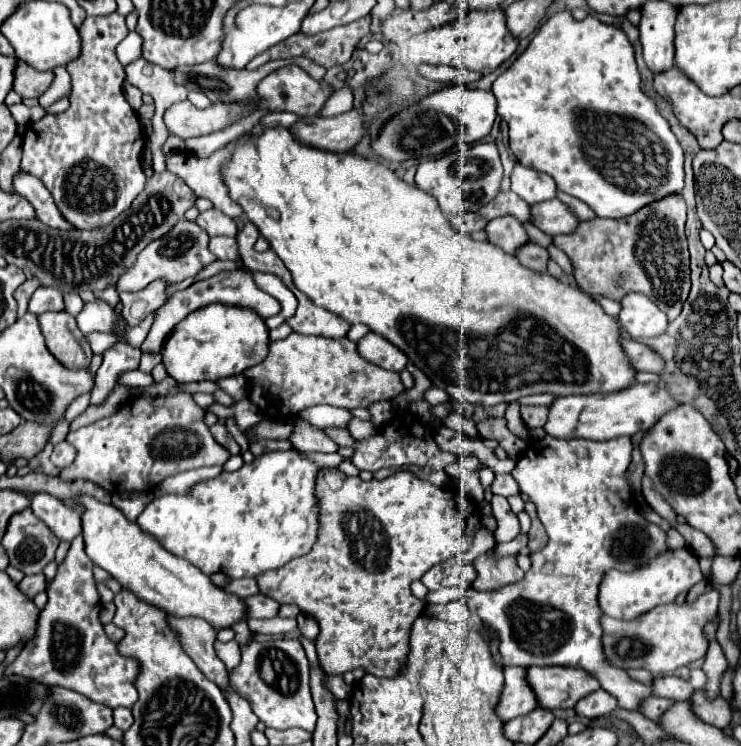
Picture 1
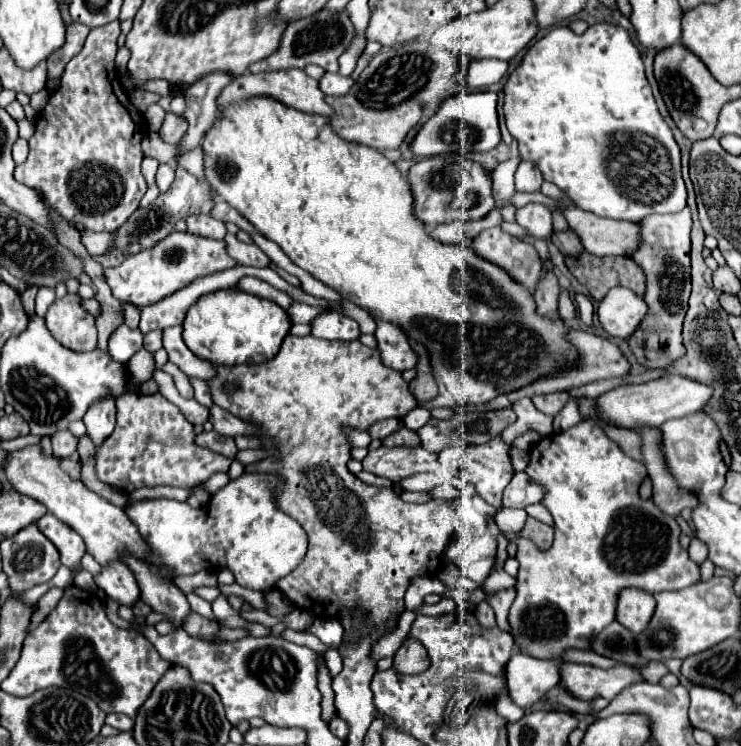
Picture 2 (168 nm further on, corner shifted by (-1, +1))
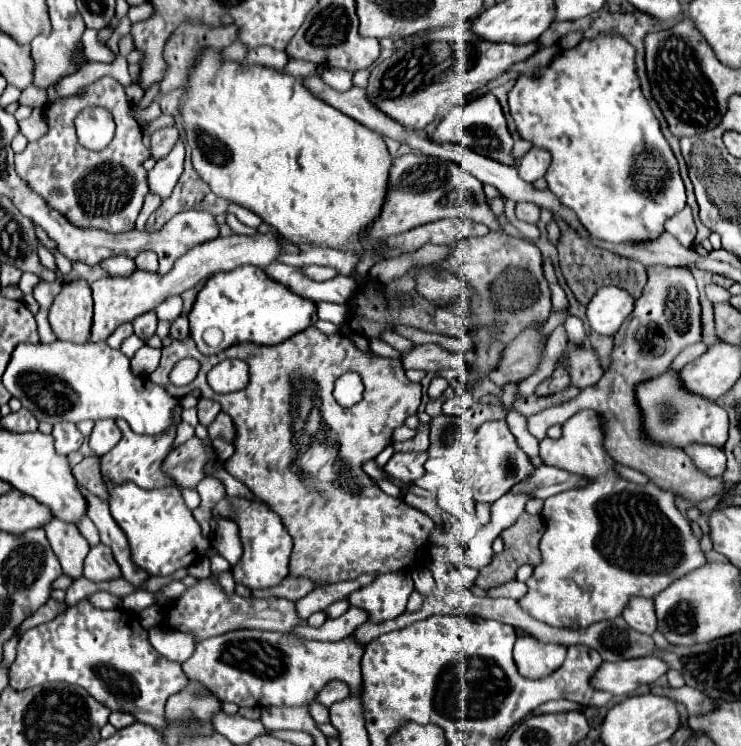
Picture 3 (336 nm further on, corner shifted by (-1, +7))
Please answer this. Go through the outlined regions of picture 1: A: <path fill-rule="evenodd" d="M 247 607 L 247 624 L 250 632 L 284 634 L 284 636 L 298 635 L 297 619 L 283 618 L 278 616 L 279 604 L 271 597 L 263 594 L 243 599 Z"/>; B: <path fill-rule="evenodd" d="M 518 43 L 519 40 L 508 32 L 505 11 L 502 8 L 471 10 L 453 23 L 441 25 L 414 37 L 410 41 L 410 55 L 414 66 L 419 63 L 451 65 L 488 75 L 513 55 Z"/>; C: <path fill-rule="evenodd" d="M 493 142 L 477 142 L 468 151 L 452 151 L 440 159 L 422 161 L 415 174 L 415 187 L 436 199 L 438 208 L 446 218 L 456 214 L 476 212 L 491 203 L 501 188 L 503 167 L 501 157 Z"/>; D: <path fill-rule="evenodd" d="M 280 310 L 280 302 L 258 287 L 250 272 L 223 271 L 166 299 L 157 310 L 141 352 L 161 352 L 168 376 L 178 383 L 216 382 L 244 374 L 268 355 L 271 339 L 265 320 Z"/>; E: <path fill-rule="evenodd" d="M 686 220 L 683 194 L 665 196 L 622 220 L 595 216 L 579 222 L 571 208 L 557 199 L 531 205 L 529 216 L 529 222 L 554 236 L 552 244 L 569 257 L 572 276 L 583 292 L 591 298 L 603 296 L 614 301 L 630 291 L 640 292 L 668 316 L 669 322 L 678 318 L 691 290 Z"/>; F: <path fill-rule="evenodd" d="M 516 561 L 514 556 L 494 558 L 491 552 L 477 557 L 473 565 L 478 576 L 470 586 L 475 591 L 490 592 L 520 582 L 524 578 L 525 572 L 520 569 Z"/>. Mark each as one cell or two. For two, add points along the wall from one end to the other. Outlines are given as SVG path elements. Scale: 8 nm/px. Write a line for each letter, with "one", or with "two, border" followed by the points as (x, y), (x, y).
A: two, border (277, 616), (262, 618), (247, 618)
B: one
C: one
D: two, border (264, 320), (248, 306), (212, 302), (193, 310), (185, 317), (166, 338), (161, 351)
E: two, border (579, 222), (570, 233), (556, 234), (554, 236)
F: one

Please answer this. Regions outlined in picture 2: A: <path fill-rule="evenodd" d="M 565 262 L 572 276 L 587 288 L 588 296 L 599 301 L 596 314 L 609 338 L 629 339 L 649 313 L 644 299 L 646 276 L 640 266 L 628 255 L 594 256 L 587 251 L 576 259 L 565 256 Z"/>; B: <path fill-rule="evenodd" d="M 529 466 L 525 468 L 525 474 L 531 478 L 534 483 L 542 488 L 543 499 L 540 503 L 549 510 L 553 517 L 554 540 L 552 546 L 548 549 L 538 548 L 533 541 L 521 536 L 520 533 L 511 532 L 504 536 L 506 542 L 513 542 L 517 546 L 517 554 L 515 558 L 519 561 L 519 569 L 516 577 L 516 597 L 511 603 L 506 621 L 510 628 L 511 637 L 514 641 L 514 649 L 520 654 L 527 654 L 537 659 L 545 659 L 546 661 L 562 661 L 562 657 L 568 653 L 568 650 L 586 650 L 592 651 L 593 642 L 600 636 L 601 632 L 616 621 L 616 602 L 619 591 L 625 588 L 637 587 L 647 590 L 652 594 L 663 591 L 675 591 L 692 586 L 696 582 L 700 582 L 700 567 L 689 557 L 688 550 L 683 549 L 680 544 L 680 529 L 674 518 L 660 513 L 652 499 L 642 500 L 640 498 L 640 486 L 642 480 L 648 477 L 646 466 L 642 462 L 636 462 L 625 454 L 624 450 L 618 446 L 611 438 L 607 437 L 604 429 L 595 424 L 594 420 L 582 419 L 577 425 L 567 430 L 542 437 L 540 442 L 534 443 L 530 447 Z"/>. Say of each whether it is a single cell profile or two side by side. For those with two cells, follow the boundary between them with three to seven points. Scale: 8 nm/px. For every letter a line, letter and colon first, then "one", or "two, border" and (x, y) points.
A: two, border (643, 297), (628, 287), (617, 285), (599, 301)
B: one

